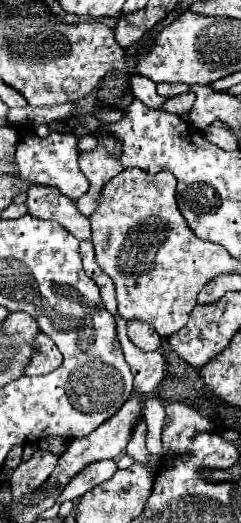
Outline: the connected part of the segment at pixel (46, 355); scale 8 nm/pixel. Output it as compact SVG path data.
M43 332L35 338L35 346L33 346L33 356L31 362L27 364L25 374L27 376L39 376L39 374L49 374L53 370L57 370L63 364L63 356L57 350L57 346L51 342L51 338L47 338Z

